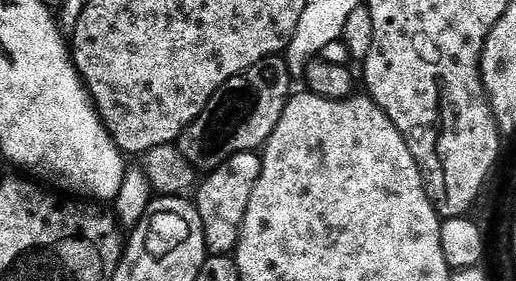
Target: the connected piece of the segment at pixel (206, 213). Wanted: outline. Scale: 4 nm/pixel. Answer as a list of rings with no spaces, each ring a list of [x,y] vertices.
[[[240,152],[225,164],[208,173],[196,189],[195,203],[197,213],[203,222],[205,247],[213,254],[229,254],[236,249],[241,236],[241,223],[247,214],[247,202],[251,202],[251,190],[261,173],[261,156],[257,152]]]

